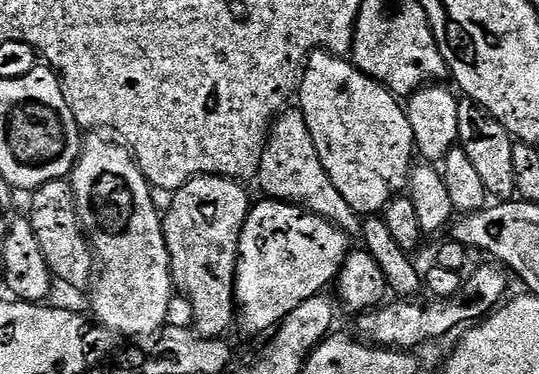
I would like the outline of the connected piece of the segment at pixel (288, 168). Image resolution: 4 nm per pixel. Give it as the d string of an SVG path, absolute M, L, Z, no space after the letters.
M299 109L281 112L273 122L268 142L264 146L263 157L260 160L259 181L266 183L271 198L282 202L292 202L305 205L305 208L315 215L331 221L350 237L363 234L363 220L353 211L353 208L342 198L333 181L326 173L310 135L308 120Z

